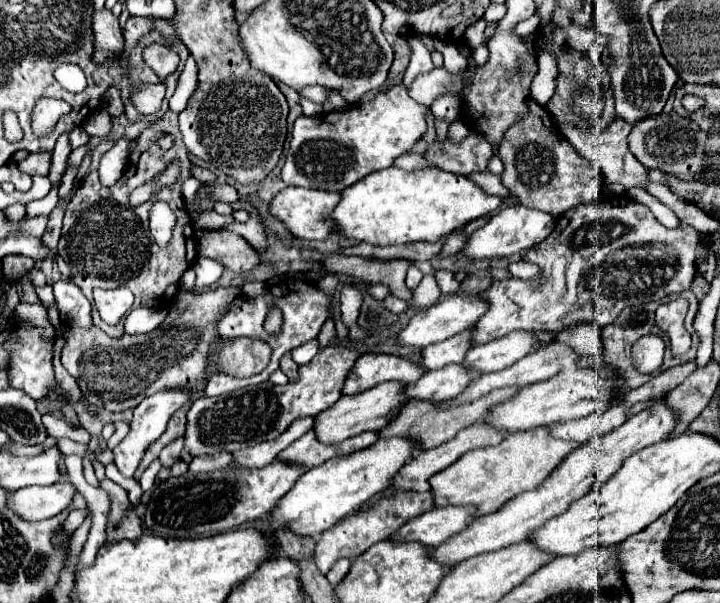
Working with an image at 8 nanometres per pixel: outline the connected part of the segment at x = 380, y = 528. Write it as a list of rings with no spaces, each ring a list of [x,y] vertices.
[[[405,492],[405,494],[395,494],[391,498],[383,498],[381,502],[375,502],[375,506],[369,506],[367,510],[359,510],[353,516],[347,516],[345,520],[341,520],[337,526],[325,530],[315,546],[315,564],[317,568],[327,574],[327,570],[339,560],[339,558],[355,558],[359,554],[363,554],[365,550],[369,550],[375,542],[387,540],[395,530],[399,530],[399,526],[403,526],[403,522],[415,518],[417,514],[423,514],[427,510],[433,508],[433,498],[431,492],[423,492],[423,494],[415,494],[415,492]]]

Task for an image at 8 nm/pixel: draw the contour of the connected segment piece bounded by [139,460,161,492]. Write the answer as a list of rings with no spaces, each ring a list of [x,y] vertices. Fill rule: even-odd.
[[[155,460],[155,462],[153,462],[153,464],[143,472],[143,476],[141,476],[141,480],[139,480],[139,484],[141,484],[143,492],[147,492],[147,490],[151,490],[151,488],[153,488],[153,484],[155,484],[155,478],[157,478],[159,470],[161,470],[161,462],[159,462],[159,460]]]

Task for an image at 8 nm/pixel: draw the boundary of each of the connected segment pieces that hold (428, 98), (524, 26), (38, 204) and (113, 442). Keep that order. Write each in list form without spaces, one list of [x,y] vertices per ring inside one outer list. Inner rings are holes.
[[[435,68],[413,80],[409,96],[421,106],[429,108],[435,98],[451,92],[451,82],[453,82],[453,76],[445,68]]]
[[[533,14],[531,18],[527,18],[527,20],[523,20],[523,22],[519,22],[517,26],[515,26],[515,32],[519,34],[519,36],[529,36],[529,34],[533,34],[533,32],[537,32],[539,30],[539,16],[537,14]]]
[[[57,186],[51,188],[49,196],[45,196],[43,200],[35,200],[35,202],[29,202],[27,204],[27,218],[31,216],[49,216],[51,210],[57,206]]]
[[[115,422],[115,434],[107,440],[107,446],[109,446],[109,450],[113,450],[123,438],[125,438],[125,434],[131,430],[131,426],[127,422]]]

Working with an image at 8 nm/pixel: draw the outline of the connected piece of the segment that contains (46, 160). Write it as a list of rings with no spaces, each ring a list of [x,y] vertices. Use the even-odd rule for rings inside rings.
[[[35,152],[35,154],[29,154],[21,164],[19,168],[27,174],[43,174],[47,176],[49,174],[49,168],[51,168],[51,152]]]

